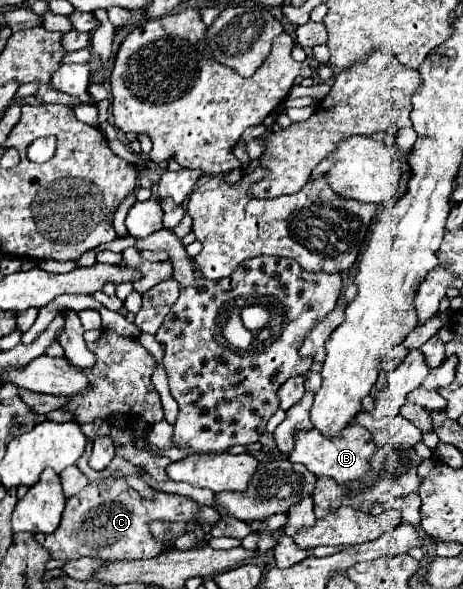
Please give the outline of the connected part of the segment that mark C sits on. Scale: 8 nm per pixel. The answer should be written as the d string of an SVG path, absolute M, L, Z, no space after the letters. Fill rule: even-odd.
M117 478L103 490L97 482L89 482L79 494L67 498L67 506L63 510L63 518L59 528L53 534L37 534L41 546L55 560L75 560L81 556L91 556L99 560L137 560L137 558L153 558L163 552L163 546L151 538L149 524L153 520L163 522L197 522L201 506L179 494L155 492L155 498L143 498L137 490L127 486L125 478Z

